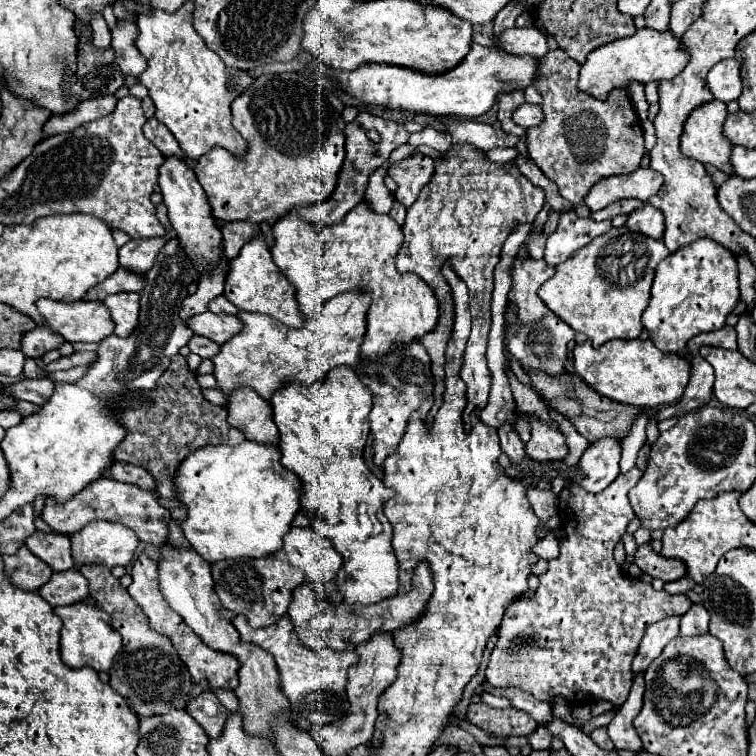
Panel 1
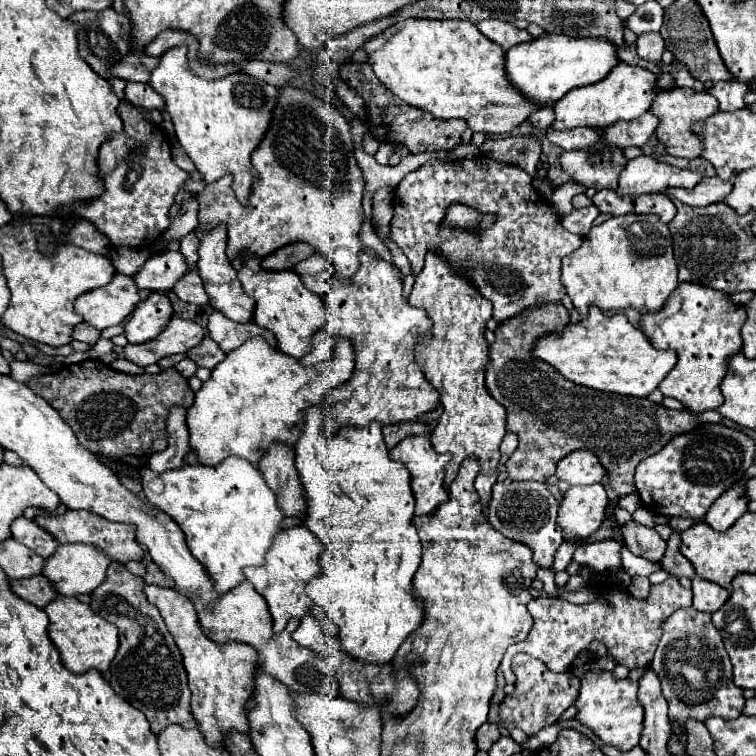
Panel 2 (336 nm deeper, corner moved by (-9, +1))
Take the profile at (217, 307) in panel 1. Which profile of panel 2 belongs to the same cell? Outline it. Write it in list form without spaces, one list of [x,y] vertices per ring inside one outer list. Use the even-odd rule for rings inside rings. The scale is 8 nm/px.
[[[196,269],[188,271],[182,277],[182,281],[178,281],[178,285],[174,285],[172,291],[186,303],[194,303],[194,305],[206,305],[208,303],[208,295],[204,291],[204,283],[202,283],[202,279],[200,279]]]

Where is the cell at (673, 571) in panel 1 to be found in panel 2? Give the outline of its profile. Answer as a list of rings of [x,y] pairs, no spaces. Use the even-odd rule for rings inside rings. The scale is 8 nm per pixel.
[[[630,521],[622,525],[622,535],[626,541],[626,547],[648,561],[662,561],[662,555],[666,551],[666,541],[652,529],[644,527],[636,521]]]

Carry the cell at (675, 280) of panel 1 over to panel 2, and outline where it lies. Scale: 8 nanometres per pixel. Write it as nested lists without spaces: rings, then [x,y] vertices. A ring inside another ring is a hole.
[[[680,283],[668,297],[666,307],[640,317],[640,331],[656,349],[674,349],[678,353],[676,367],[658,387],[664,397],[678,399],[692,413],[718,409],[722,405],[720,381],[726,375],[730,357],[742,349],[740,327],[746,321],[746,313],[738,307],[716,289]]]

